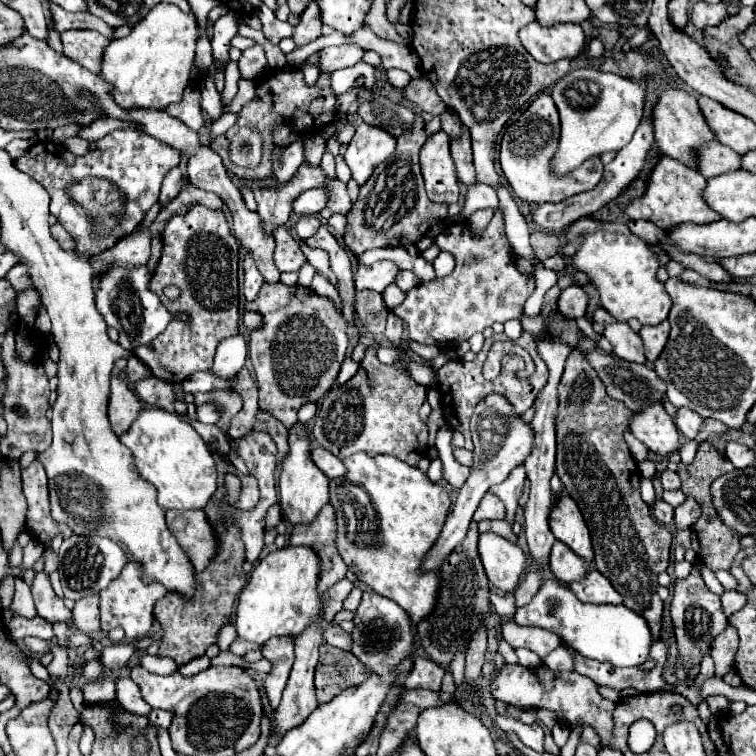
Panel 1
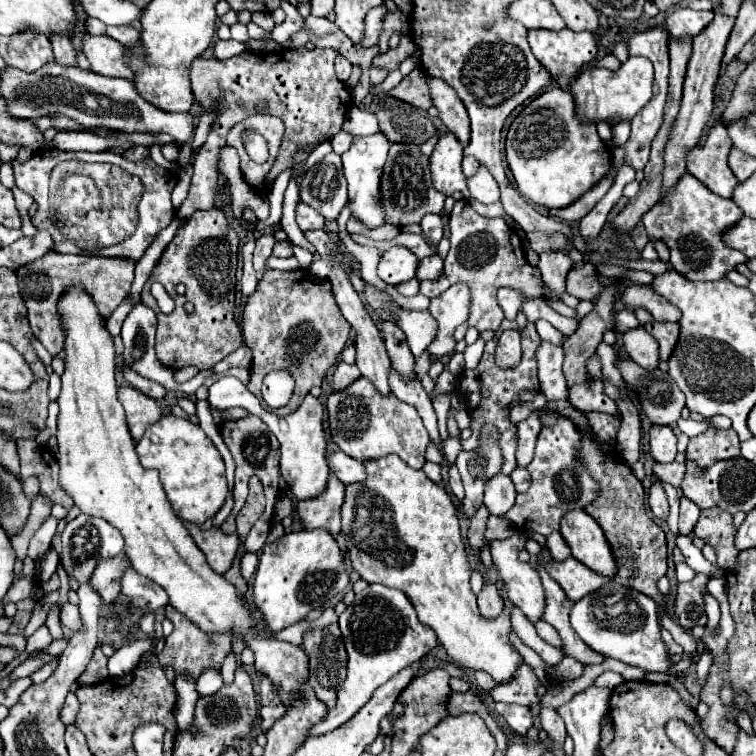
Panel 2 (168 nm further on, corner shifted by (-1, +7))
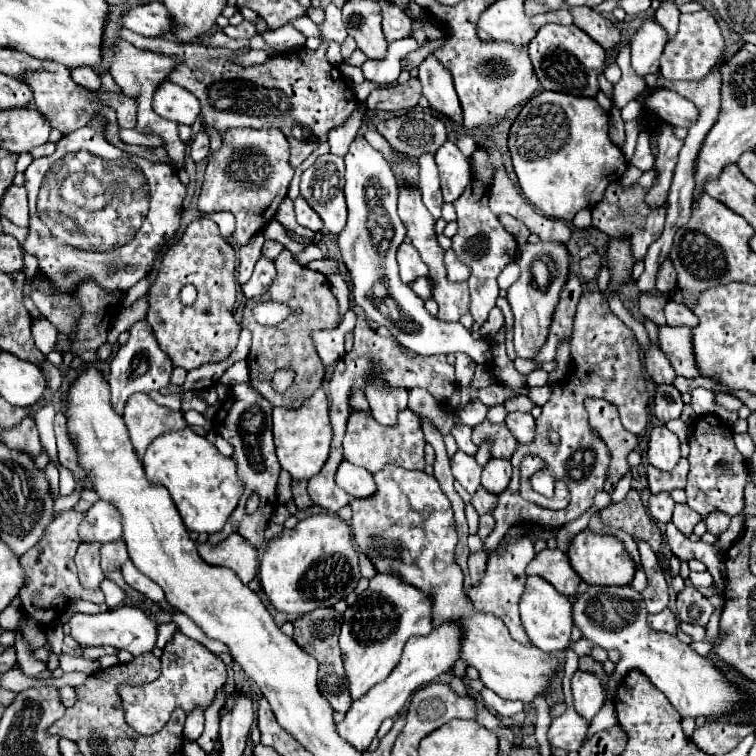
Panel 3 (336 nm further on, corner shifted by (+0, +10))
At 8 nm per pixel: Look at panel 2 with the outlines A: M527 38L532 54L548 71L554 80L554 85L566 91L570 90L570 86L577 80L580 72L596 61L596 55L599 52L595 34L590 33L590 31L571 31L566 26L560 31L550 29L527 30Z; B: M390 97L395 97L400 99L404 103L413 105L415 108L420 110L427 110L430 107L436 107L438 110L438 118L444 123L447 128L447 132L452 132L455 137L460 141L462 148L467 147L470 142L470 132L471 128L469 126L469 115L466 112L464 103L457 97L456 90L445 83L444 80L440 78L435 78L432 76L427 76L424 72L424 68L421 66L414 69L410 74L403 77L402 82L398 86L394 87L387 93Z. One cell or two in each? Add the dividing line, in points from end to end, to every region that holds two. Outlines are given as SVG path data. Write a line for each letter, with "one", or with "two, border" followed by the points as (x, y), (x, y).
A: one
B: two, border (427, 76), (426, 83), (433, 105)

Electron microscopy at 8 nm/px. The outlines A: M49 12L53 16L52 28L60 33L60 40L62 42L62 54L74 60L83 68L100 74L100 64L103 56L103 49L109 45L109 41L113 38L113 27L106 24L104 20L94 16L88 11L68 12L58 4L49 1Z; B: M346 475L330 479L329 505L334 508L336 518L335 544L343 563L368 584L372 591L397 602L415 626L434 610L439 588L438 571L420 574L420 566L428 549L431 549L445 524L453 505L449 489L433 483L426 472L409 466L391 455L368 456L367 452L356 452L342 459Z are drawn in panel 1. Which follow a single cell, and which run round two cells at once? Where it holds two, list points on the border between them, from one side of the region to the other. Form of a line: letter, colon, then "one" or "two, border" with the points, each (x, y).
A: two, border (60, 33), (69, 28), (88, 28), (102, 33), (109, 40)
B: one

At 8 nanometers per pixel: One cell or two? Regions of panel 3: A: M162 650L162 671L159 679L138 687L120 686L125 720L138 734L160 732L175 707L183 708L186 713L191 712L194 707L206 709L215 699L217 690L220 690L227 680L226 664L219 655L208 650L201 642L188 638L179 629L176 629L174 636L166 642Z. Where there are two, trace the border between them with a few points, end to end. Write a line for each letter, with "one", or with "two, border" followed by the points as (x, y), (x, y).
A: one

